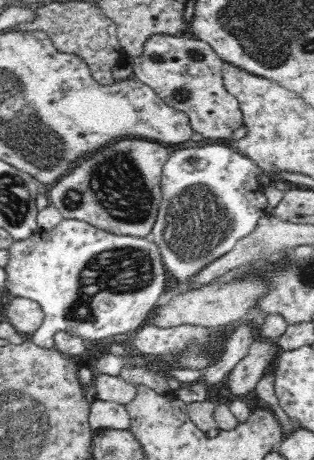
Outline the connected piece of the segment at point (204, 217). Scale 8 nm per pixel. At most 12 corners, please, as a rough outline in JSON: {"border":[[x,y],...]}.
{"border":[[174,147],[153,225],[191,283],[271,213],[249,157]]}

